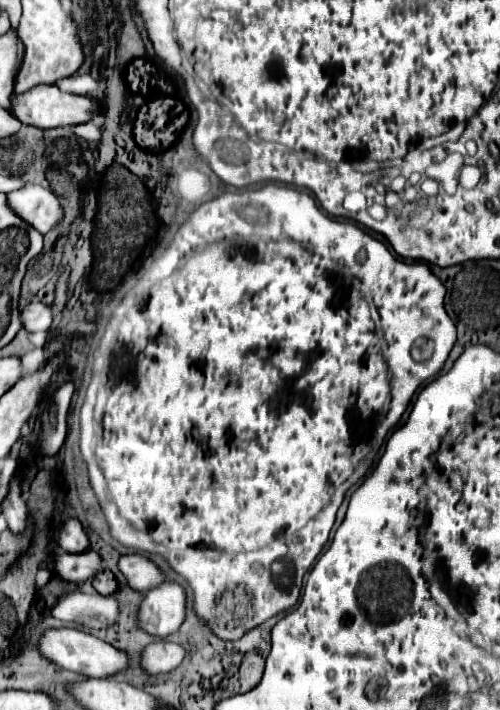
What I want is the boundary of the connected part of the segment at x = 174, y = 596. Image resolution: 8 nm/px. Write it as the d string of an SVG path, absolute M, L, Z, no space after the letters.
M179 584L151 588L137 608L137 626L151 636L167 638L185 620L185 592Z

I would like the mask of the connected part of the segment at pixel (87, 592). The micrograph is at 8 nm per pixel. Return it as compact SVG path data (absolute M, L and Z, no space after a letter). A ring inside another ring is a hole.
M91 581L79 583L79 589L65 594L53 608L51 616L63 622L75 622L87 628L107 628L117 618L117 600L101 596Z

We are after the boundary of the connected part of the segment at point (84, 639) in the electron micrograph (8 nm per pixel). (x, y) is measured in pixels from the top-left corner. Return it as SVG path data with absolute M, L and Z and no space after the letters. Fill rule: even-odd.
M47 628L47 630L43 630L39 636L39 642L37 642L37 650L49 662L53 662L65 670L77 672L81 676L87 676L87 678L107 678L109 674L121 672L127 666L125 652L117 652L111 644L103 642L101 638L97 638L93 634L85 634L83 630L77 630L77 628Z

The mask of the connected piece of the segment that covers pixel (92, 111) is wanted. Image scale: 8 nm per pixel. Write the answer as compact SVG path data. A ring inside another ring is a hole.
M39 84L39 86L35 86L23 94L13 92L11 114L23 124L43 128L43 130L45 128L57 128L57 126L75 126L75 124L83 124L83 122L89 122L95 116L99 116L99 102L93 98L83 98L77 94L61 92L53 84Z

